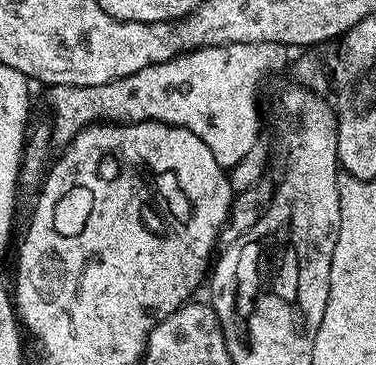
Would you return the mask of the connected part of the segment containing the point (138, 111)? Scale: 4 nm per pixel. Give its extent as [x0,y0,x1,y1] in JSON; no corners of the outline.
[49,44,291,168]

